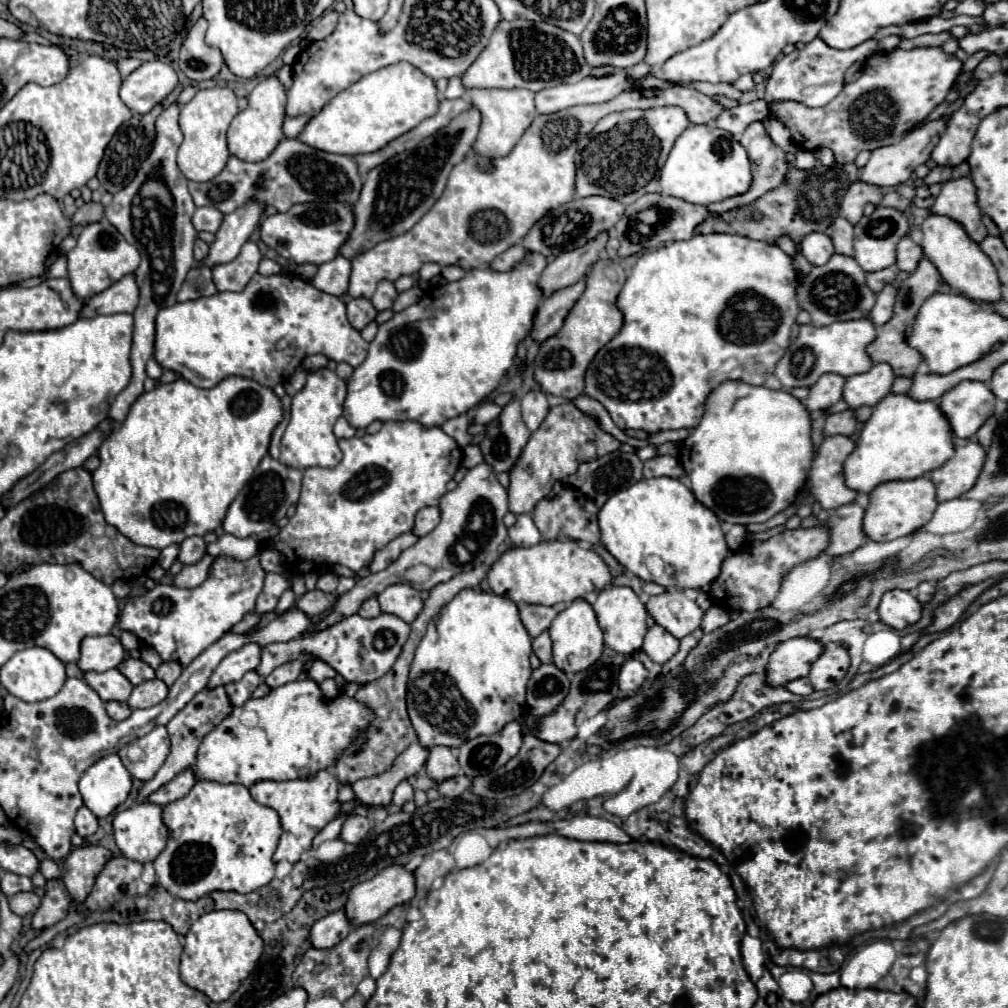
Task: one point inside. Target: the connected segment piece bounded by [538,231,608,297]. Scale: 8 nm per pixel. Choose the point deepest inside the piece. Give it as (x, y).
(568, 268)

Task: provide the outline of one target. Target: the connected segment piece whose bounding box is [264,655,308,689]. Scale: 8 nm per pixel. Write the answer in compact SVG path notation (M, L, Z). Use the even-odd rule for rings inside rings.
M302 655L300 659L296 659L296 661L292 661L292 663L284 663L284 665L276 667L276 669L264 679L264 683L266 683L270 689L276 689L276 687L280 687L280 685L286 685L286 683L296 681L296 679L300 677L300 671L304 669L306 661L308 661L308 657Z

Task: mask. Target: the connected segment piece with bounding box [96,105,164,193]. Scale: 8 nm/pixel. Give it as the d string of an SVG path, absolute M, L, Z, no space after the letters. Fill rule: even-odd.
M156 105L146 115L138 115L138 113L132 115L126 123L120 125L120 129L116 131L116 135L108 143L108 147L104 151L104 157L100 161L100 167L98 167L98 175L96 175L100 179L100 185L108 193L118 193L120 189L124 189L124 185L128 185L128 181L132 181L132 177L136 175L136 169L142 165L142 161L152 151L152 145L156 141L156 117L162 111L164 111L164 107Z

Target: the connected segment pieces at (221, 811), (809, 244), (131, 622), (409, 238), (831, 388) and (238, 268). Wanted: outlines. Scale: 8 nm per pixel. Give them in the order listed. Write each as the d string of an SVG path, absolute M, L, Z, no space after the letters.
M198 781L192 791L168 803L164 809L164 825L168 829L168 845L156 857L154 869L158 883L172 893L176 899L196 901L212 891L236 891L252 893L258 887L264 887L274 877L272 853L276 851L280 839L280 817L272 807L260 805L250 797L250 791L244 785L222 785L216 781Z
M808 233L808 237L804 237L804 241L800 243L800 253L808 259L810 265L818 267L830 259L834 247L826 233Z
M258 555L242 563L230 557L218 557L212 563L210 577L196 589L158 583L144 595L128 597L120 613L120 629L134 633L140 641L154 647L164 663L178 661L186 667L208 645L228 633L246 613L254 611L264 575Z
M674 85L668 89L636 89L620 93L616 99L602 105L580 105L550 115L538 115L506 157L488 159L470 151L464 161L452 169L446 189L436 205L408 233L354 257L348 295L370 299L382 279L396 281L400 275L416 275L420 267L430 261L442 267L458 265L466 271L488 267L496 255L520 243L544 213L574 197L574 155L582 135L590 133L602 117L614 111L654 109L664 105L682 107L694 125L710 125L726 111L714 97L690 87Z
M826 373L816 381L816 385L810 387L810 395L806 399L806 409L808 411L818 411L818 409L828 409L834 403L842 399L842 389L844 389L846 379L836 375L836 373Z
M246 241L240 255L226 263L226 265L216 265L212 269L212 279L218 291L242 291L246 283L252 279L252 275L258 271L262 255L256 243Z

